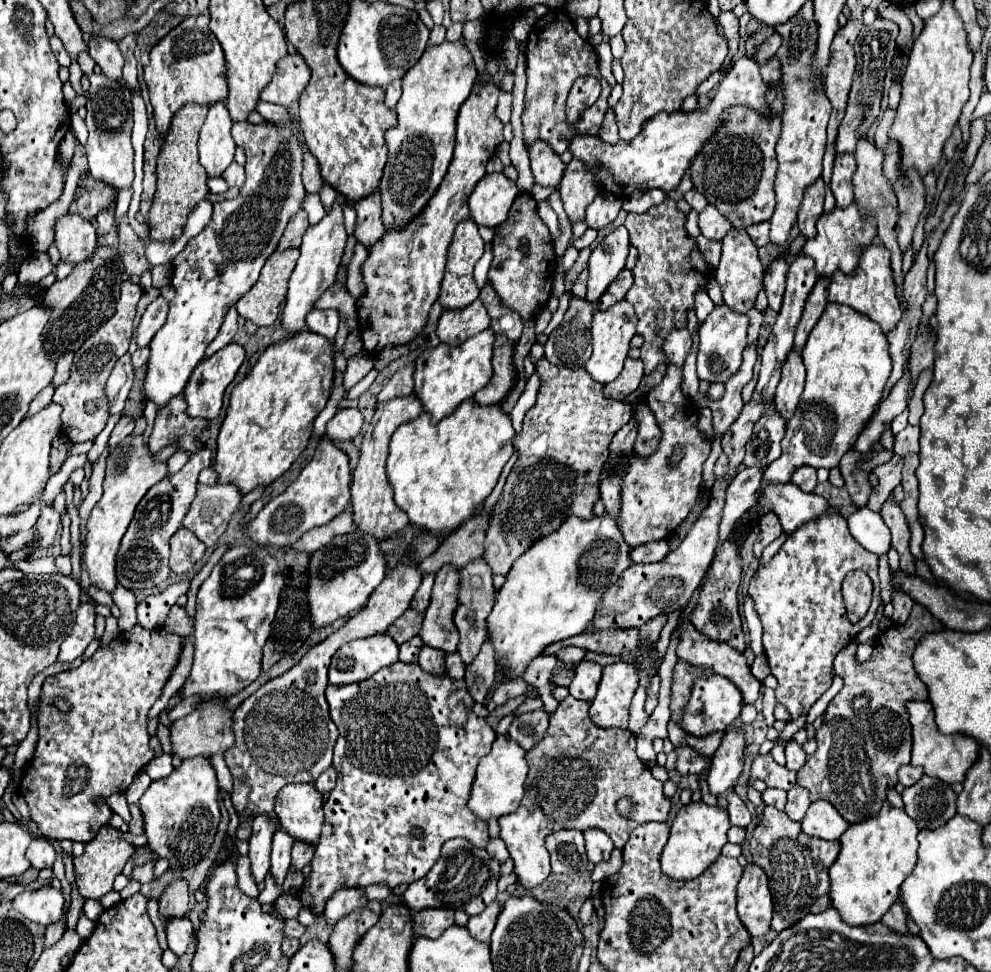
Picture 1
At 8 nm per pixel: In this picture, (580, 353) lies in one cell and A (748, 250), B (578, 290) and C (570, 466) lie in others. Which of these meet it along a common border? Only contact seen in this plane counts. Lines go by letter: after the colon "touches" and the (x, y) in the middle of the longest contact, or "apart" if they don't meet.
A: apart
B: touches (578, 298)
C: touches (561, 366)

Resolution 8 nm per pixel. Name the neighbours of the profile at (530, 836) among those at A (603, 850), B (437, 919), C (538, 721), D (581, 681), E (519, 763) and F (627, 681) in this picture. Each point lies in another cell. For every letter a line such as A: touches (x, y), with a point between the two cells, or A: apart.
A: touches (603, 831)
B: apart
C: touches (544, 734)
D: touches (579, 699)
E: touches (524, 788)
F: touches (598, 725)

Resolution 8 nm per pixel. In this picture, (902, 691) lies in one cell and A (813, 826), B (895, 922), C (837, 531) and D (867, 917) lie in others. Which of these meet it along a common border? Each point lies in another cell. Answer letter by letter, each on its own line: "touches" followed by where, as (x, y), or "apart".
A: touches (835, 808)
B: apart
C: touches (838, 652)
D: touches (870, 817)

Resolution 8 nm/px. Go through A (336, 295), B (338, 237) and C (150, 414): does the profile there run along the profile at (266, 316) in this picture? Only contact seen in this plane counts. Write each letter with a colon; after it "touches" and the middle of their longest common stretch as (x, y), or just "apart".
A: apart
B: touches (290, 275)
C: apart

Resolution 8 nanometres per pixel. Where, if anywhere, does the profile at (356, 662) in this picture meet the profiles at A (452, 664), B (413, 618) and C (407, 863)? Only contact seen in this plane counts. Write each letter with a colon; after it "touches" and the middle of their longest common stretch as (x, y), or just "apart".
A: apart
B: touches (392, 639)
C: touches (364, 680)

